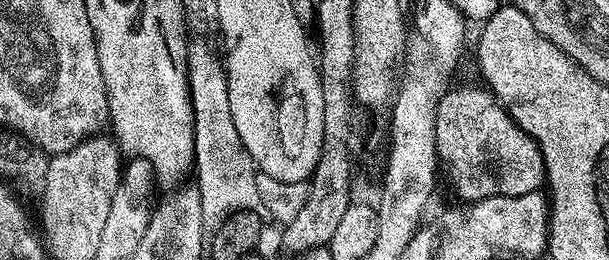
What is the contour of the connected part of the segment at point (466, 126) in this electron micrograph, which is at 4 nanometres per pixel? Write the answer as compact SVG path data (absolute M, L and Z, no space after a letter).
M480 87L448 89L438 100L434 108L438 156L449 157L449 177L464 202L527 195L545 179L539 144L517 126L490 90Z

